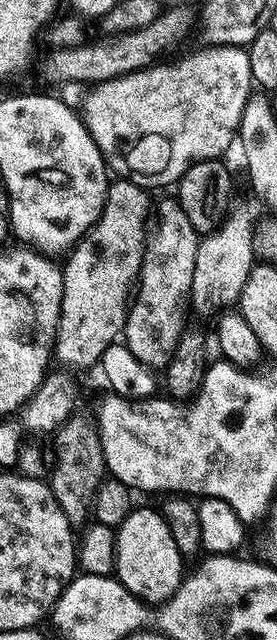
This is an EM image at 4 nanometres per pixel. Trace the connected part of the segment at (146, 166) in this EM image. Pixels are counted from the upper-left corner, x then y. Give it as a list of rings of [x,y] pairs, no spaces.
[[[203,45],[200,51],[191,51],[188,55],[183,55],[180,59],[175,59],[172,63],[156,62],[154,65],[141,68],[139,71],[125,73],[124,75],[113,76],[109,80],[96,82],[90,88],[92,90],[83,99],[81,106],[81,118],[87,131],[93,137],[97,149],[103,154],[103,159],[107,162],[108,168],[116,176],[125,178],[131,183],[144,189],[151,187],[167,187],[178,184],[179,179],[189,168],[197,162],[206,159],[219,159],[226,151],[230,142],[237,139],[239,122],[241,121],[242,110],[245,109],[246,101],[253,94],[253,80],[249,69],[249,57],[243,47],[229,47],[226,45]]]

